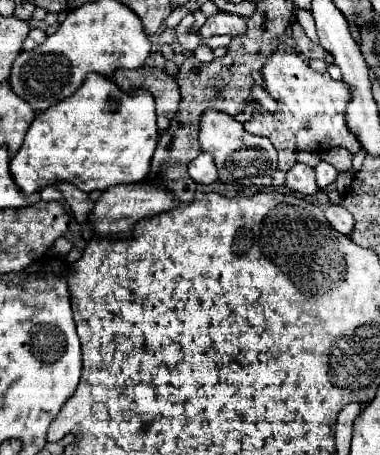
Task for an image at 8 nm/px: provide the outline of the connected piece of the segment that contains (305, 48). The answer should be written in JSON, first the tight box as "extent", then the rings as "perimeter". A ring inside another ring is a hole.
{"extent":[292,21,334,65],"perimeter":[[[297,21],[292,24],[292,36],[296,41],[298,49],[300,49],[300,53],[302,53],[304,57],[308,57],[308,59],[324,59],[328,65],[334,63],[334,61],[332,61],[334,57],[332,57],[328,51],[324,51],[320,43],[314,43],[312,39],[308,39],[308,35],[306,35],[304,29],[302,29],[302,25]]]}

